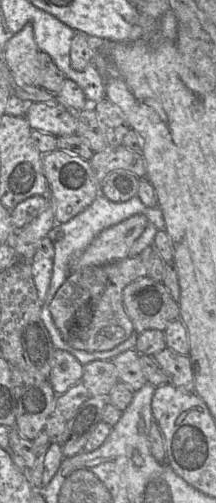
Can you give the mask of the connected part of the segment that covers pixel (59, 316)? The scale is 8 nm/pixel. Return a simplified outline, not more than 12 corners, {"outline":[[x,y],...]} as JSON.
{"outline":[[157,250],[71,271],[48,304],[74,349],[109,351],[135,330],[123,290]]}

